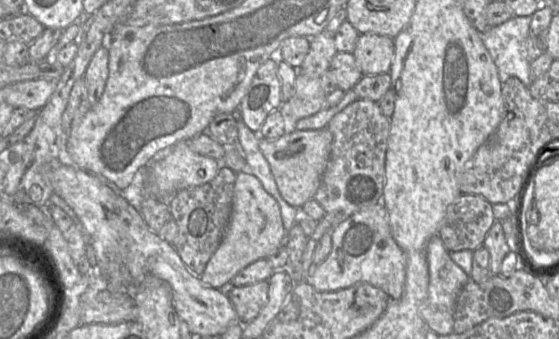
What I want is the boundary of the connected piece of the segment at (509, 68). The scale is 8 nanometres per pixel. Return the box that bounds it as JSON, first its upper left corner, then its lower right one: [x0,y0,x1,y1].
[482,16,532,87]

